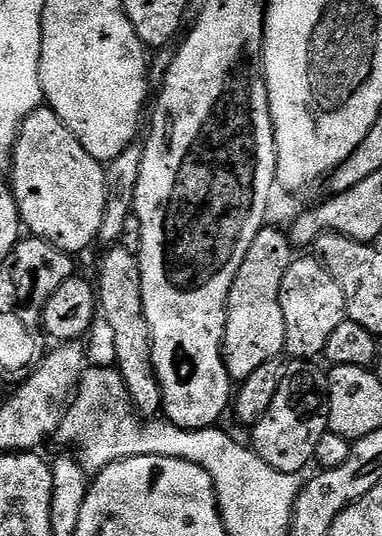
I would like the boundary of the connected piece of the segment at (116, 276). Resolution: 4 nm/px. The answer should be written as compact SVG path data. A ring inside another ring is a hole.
M115 244L105 250L99 262L97 310L113 334L116 349L114 369L117 377L123 381L127 401L131 403L136 415L150 420L160 413L163 393L151 364L151 337L149 324L145 320L145 304L141 300L139 260L136 251L126 250L123 244Z

